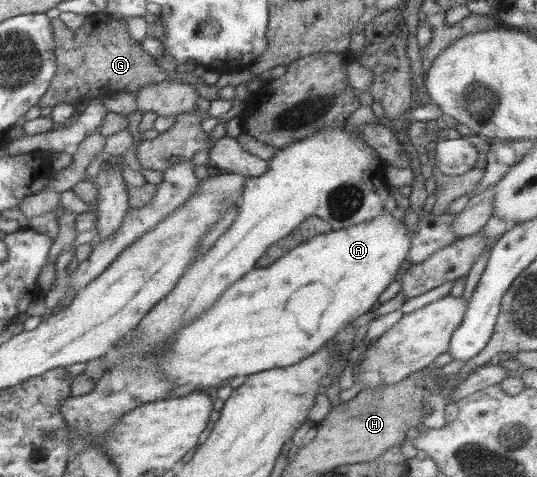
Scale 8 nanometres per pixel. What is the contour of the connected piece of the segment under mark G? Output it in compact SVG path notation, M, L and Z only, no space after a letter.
M90 16L78 30L72 30L60 17L52 19L57 42L58 69L53 84L47 94L41 99L38 107L56 107L58 104L67 103L75 105L84 99L95 99L98 90L104 94L108 90L138 92L146 84L158 84L172 77L176 81L192 84L200 98L210 102L220 99L218 86L208 86L204 80L200 80L194 73L174 72L174 75L166 73L160 60L152 56L141 42L134 40L128 30L127 20L111 18L106 24L100 22L100 16Z

